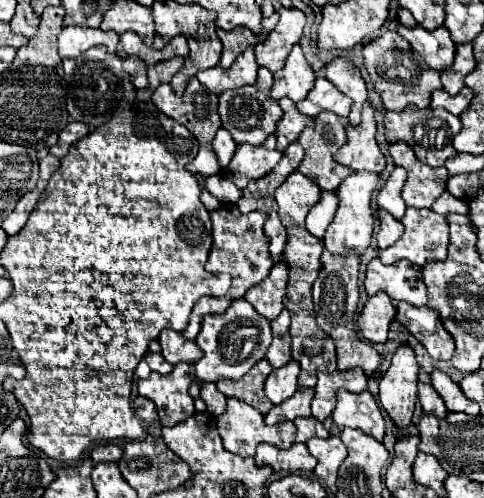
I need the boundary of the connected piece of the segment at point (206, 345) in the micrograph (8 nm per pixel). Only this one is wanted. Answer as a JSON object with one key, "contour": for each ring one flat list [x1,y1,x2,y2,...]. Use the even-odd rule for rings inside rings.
{"contour":[[236,299,230,305,230,311,222,315,206,315,202,321,202,331,196,337,198,347,204,351,204,357,194,363,196,379,190,385,190,395,200,397,200,383,216,383,220,379,242,379,260,359,264,359,270,343,270,321,264,321,262,315,254,311,244,299],[200,381,200,383,196,383]]}

